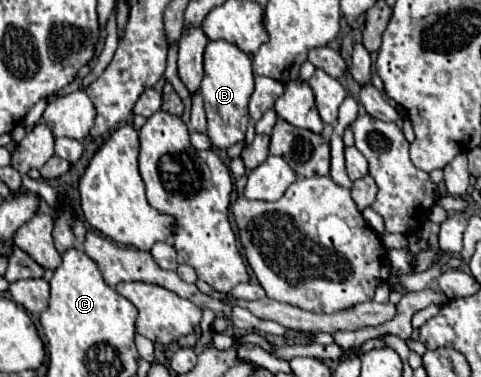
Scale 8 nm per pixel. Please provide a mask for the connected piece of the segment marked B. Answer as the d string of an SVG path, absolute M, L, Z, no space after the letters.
M208 41L204 51L204 79L200 85L206 117L208 117L208 137L212 145L220 149L228 149L230 145L244 139L250 115L248 115L248 99L254 91L254 71L252 59L242 53L236 45L226 41Z

